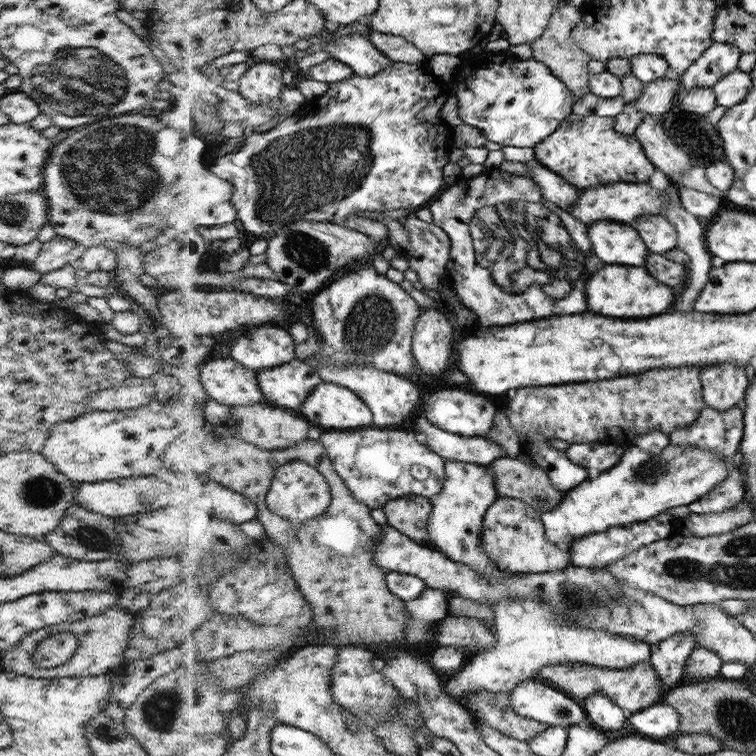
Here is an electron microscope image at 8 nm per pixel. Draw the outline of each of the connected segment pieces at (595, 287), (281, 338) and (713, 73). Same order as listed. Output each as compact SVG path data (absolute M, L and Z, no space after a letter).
M608 264L598 270L598 274L592 274L592 278L586 282L586 296L590 312L616 316L616 318L646 318L662 314L670 308L674 294L668 286L654 280L644 268L630 268L620 264Z
M266 324L238 336L231 355L244 366L260 372L292 363L296 359L296 340L283 325Z
M713 42L708 50L678 80L682 89L694 87L710 87L717 84L724 76L738 69L740 49L732 43Z

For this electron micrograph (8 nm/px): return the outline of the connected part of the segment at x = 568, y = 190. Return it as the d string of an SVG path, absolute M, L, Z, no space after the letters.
M536 158L528 163L528 176L530 180L536 182L536 186L540 188L542 196L547 201L553 202L566 212L580 195L580 190L575 185L564 180L558 173L552 172L552 169L542 165L540 161L536 162Z

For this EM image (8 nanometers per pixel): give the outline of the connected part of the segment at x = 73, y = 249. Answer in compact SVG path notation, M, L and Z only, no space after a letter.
M57 234L52 240L41 243L38 256L29 265L38 273L48 274L66 264L79 265L85 250L84 245Z

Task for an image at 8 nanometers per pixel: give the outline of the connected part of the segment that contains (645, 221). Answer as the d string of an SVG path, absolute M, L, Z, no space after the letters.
M661 214L642 216L640 220L636 220L636 224L632 224L632 228L636 228L636 232L640 232L644 240L648 240L648 248L652 248L652 252L656 254L662 254L676 246L676 230Z

